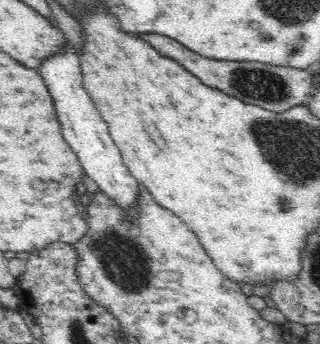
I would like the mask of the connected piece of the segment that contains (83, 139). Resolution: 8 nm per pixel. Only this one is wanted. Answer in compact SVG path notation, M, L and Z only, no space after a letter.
M67 40L67 43L38 67L45 85L51 91L54 105L57 107L59 121L63 125L63 135L71 149L77 153L77 157L87 171L91 179L97 181L101 191L111 196L115 202L121 204L127 214L134 214L137 203L139 181L129 171L125 171L125 160L121 157L121 150L117 149L113 139L109 139L109 127L105 127L105 119L97 115L97 107L83 86L80 66L80 54L77 53L75 44Z

